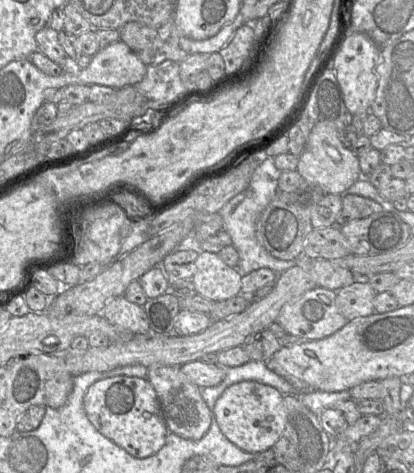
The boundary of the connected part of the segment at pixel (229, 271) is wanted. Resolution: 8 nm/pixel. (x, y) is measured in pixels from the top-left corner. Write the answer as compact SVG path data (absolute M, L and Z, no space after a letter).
M201 251L195 260L196 270L192 277L197 294L213 301L221 301L241 294L243 275L234 267L227 265L217 253Z

